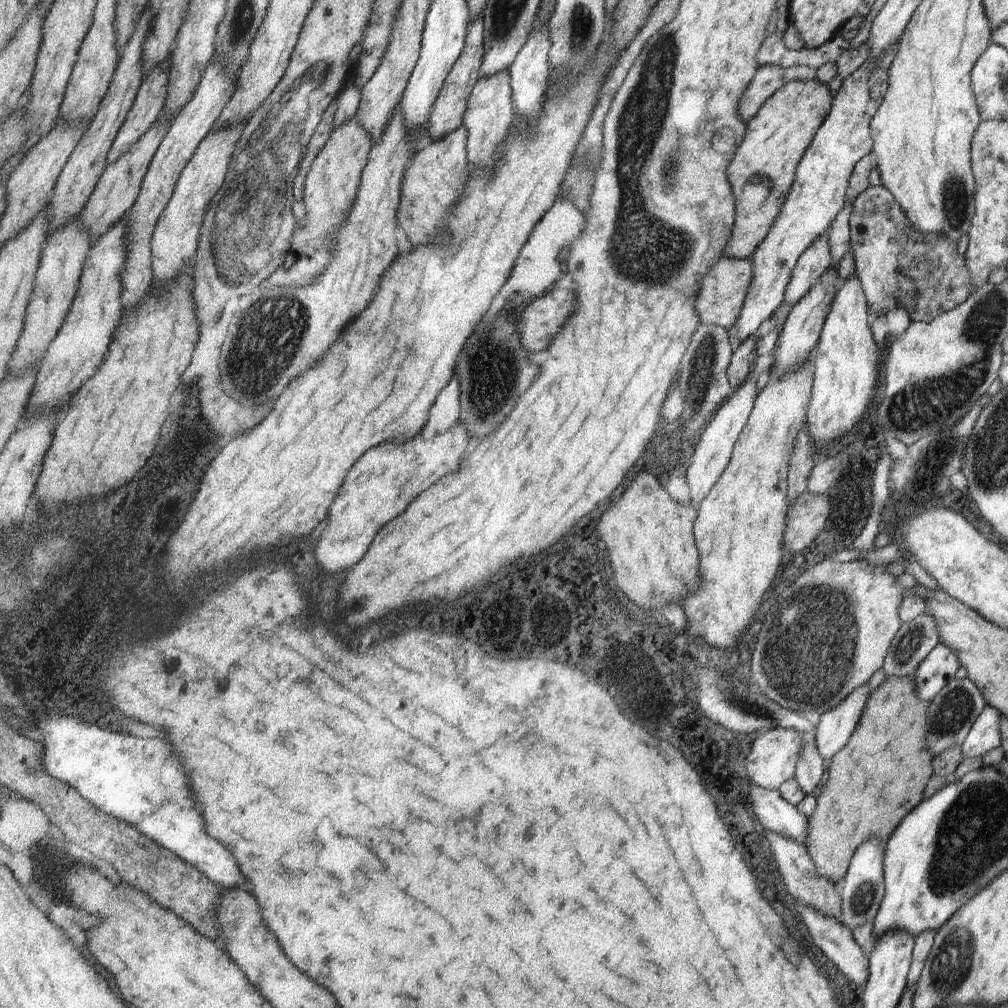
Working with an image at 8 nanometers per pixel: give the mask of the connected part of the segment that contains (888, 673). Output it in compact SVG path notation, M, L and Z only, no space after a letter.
M927 614L900 623L882 662L885 677L911 677L917 665L939 643L935 621Z

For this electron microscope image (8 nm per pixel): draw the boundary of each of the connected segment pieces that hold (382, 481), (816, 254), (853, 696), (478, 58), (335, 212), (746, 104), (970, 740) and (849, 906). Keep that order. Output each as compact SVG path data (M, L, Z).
M457 426L449 434L439 434L429 440L417 436L407 444L383 444L383 450L379 446L367 452L367 456L359 460L357 468L351 470L351 476L343 488L339 488L339 496L331 506L327 530L321 532L315 548L319 568L335 574L361 562L383 526L403 514L419 495L437 484L443 476L459 470L467 446L467 430Z
M826 235L818 236L797 258L790 272L783 298L792 306L830 266L830 252Z
M863 683L847 694L837 706L819 715L814 741L822 759L829 760L847 742L869 694L869 685Z
M481 16L471 22L468 28L466 47L463 49L458 62L455 63L453 70L451 70L450 75L447 77L446 83L443 85L443 90L439 93L439 98L436 100L435 106L431 111L429 130L433 141L442 139L463 126L464 116L468 109L468 100L480 78L479 71L482 67L483 57L486 54L485 42L484 16Z
M353 116L343 126L332 132L329 142L325 148L319 153L315 159L309 174L305 181L305 192L303 202L306 204L306 219L298 221L295 229L294 239L291 241L290 251L286 254L286 259L281 267L275 272L275 276L269 278L260 284L261 288L279 289L281 287L306 287L313 284L327 269L334 259L336 253L336 234L343 224L350 218L350 214L354 209L356 200L358 199L359 187L362 183L362 174L367 166L374 140L370 134L358 123L356 116Z
M761 65L755 71L749 87L742 92L742 98L738 100L738 115L743 123L753 118L762 106L763 102L782 85L785 69L775 65Z
M983 706L960 746L963 758L982 757L985 752L1000 745L999 717L1000 714L993 707Z
M871 835L859 843L851 856L846 873L841 882L837 882L836 893L840 898L840 922L850 931L865 922L872 922L879 903L884 895L884 880L882 879L882 858L886 840Z

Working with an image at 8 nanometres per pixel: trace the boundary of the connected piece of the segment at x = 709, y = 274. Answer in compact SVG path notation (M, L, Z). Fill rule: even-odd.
M725 256L719 258L718 262L708 269L699 283L698 299L695 302L699 320L704 325L715 325L726 331L734 326L749 291L753 270L754 265L749 258L730 259Z

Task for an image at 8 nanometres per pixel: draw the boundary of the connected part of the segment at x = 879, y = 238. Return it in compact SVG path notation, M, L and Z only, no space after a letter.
M882 184L869 185L863 192L854 196L848 216L848 229L853 257L853 276L860 284L869 316L886 316L895 307L901 307L911 321L928 323L942 312L961 304L973 289L964 257L956 251L956 242L945 235L919 233Z

